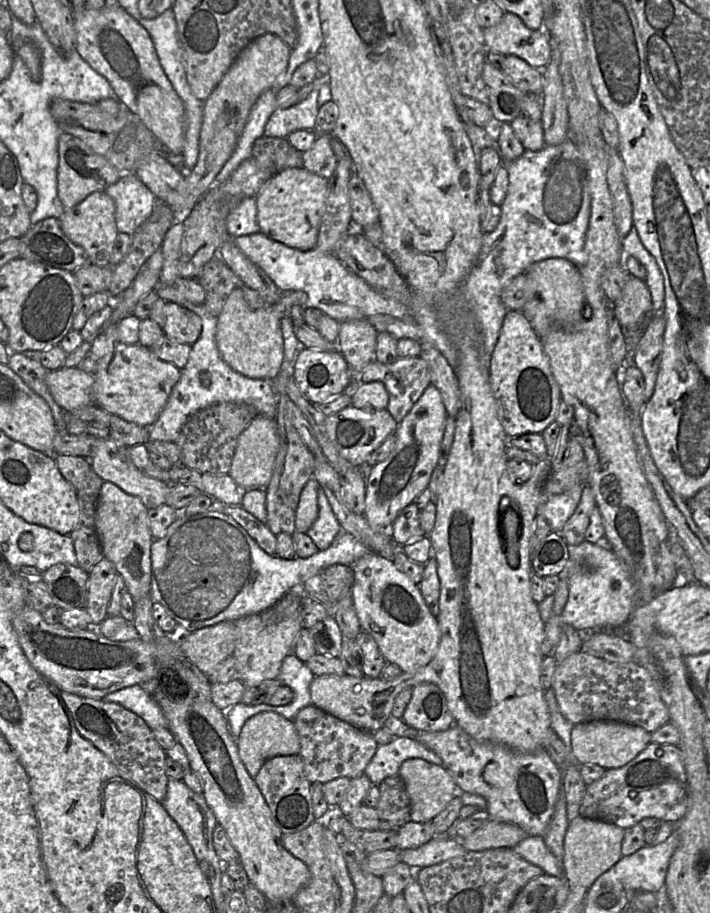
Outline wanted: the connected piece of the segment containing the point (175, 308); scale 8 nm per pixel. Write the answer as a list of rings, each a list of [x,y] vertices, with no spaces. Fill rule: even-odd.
[[[166,301],[163,333],[169,339],[181,344],[194,344],[202,331],[202,320],[194,312],[181,305]]]

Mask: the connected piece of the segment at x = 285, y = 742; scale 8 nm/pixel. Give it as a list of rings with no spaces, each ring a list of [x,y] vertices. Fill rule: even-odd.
[[[260,712],[250,717],[243,725],[236,743],[239,757],[252,778],[256,777],[266,760],[300,752],[300,740],[293,721],[275,712]]]

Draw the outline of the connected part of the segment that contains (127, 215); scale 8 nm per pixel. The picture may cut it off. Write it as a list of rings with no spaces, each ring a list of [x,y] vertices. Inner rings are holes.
[[[127,173],[104,190],[115,202],[118,232],[130,236],[150,216],[156,197],[134,173]]]

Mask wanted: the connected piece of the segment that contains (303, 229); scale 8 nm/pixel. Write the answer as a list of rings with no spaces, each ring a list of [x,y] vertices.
[[[305,167],[289,168],[276,173],[255,197],[260,232],[291,248],[312,250],[317,244],[327,196],[328,179]]]

